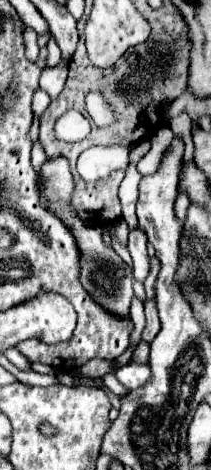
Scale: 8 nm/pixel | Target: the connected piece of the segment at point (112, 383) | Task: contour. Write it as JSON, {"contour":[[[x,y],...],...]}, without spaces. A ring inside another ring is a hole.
{"contour":[[[106,374],[104,376],[104,386],[108,388],[108,390],[112,390],[116,396],[124,396],[128,390],[118,382],[118,378],[114,376],[114,374]]]}

